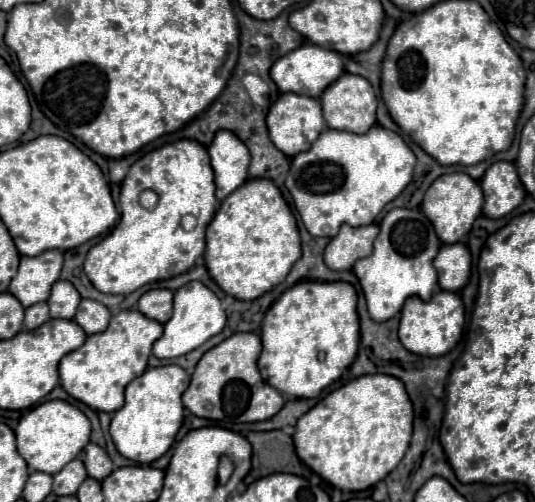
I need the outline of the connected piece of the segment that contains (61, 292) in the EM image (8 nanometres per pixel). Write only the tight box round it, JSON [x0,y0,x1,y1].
[47,281,81,319]

